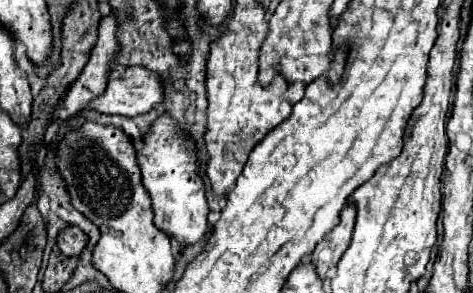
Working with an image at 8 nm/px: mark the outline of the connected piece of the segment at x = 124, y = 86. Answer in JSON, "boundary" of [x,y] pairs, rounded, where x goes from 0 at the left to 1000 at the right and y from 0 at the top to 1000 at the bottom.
{"boundary":[[[277,225],[264,253],[239,239],[218,328],[197,341],[188,362],[209,382],[285,403],[311,389],[332,355],[345,355],[345,341],[345,266],[302,225]]]}

